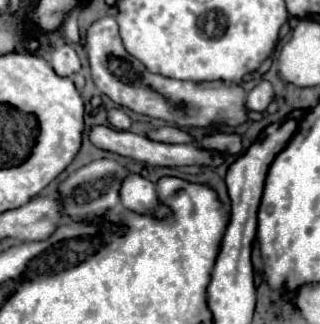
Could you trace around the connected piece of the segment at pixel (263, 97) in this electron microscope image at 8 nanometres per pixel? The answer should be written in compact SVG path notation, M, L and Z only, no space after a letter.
M261 80L249 94L245 100L245 108L253 110L253 112L263 112L269 102L273 100L273 86L267 80Z

